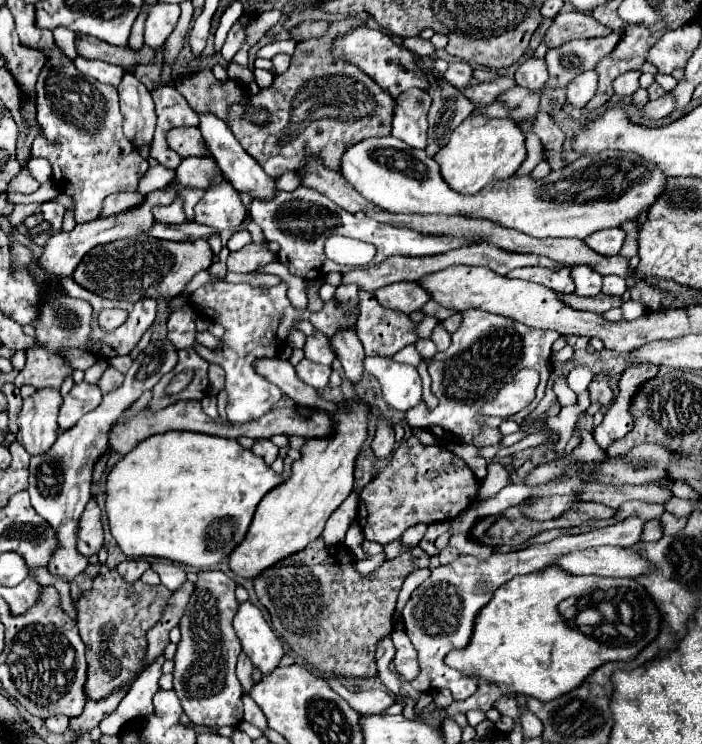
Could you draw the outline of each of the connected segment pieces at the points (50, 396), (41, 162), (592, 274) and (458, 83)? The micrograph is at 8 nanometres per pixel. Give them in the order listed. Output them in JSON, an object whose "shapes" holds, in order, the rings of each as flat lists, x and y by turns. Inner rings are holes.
{"shapes":[[[46,388,36,390,34,396,24,398,18,424,20,430,16,434,18,442,28,450,28,454,38,456,46,454,54,440,58,438,58,410,62,406,60,390]],[[32,158,28,164,28,172,34,180,38,180,40,184,44,184,46,180,50,180,52,170,50,170,50,162,46,162,44,158]],[[574,266,570,270,574,278,574,294,578,296,596,296,602,292,602,276,588,266]],[[452,62,444,76,446,76,446,80,452,86,464,88,470,82,470,64,466,64,466,62]]]}

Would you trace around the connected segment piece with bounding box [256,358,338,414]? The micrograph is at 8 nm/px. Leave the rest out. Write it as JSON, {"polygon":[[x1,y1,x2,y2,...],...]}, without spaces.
{"polygon":[[280,358,260,360,258,366,256,366,256,370,258,370,258,374,266,376,272,384,276,384,276,386,284,392,284,396,292,398,296,404,308,404,308,406,312,406,312,408,318,406,318,408,326,410,328,414,338,412,336,402,326,402,326,400,322,400,312,386,304,384,304,382,296,376,296,370,294,370,294,366,292,366,290,362,280,360]]}

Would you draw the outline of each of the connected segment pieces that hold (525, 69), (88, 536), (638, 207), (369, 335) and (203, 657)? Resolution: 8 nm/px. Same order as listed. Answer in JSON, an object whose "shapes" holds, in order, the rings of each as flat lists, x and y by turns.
{"shapes":[[[538,58,526,60,524,64,520,64,514,80,518,86,526,86,530,92,540,92,548,80,546,62]],[[90,500,86,504,86,510,82,512,80,524,78,524,78,540,76,548,84,558,90,558,98,554,104,542,104,528,102,528,102,510,96,504,96,500]],[[394,136,386,138,366,138,354,146,350,146,342,156,342,176,372,204,386,212,396,214,448,214,448,216,468,216,468,218,482,218,492,220,498,226,514,228,518,232,524,232,534,238,580,238,602,230,602,228,618,228,620,224,638,218,642,210,648,210,660,192,666,186,666,176,658,166,644,160,638,154,632,152,618,152,618,150,604,150,598,154,580,156,578,160,570,162,562,170,550,172,542,180,534,180,530,174,526,176,510,176,508,180,494,182,480,190,478,194,464,196,450,186,446,186,438,162,432,160,424,150,414,150,402,140]],[[358,290,360,318,358,338,366,356,394,356,404,346,416,344,416,324,396,310,382,308,372,292]],[[198,572,196,588,180,620,182,640,174,656,174,692,194,724,240,726,242,722,242,686,236,678,236,660,242,648,232,626,240,604,234,590,236,582,224,572]]]}

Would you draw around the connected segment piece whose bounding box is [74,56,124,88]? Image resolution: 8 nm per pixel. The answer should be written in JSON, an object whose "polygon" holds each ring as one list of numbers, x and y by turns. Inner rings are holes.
{"polygon":[[78,56,74,64,84,76,92,76,94,80,108,84,112,88,118,88,122,82,122,76,124,76,124,70,120,66,110,66,110,64,100,62,100,60,84,60]]}

